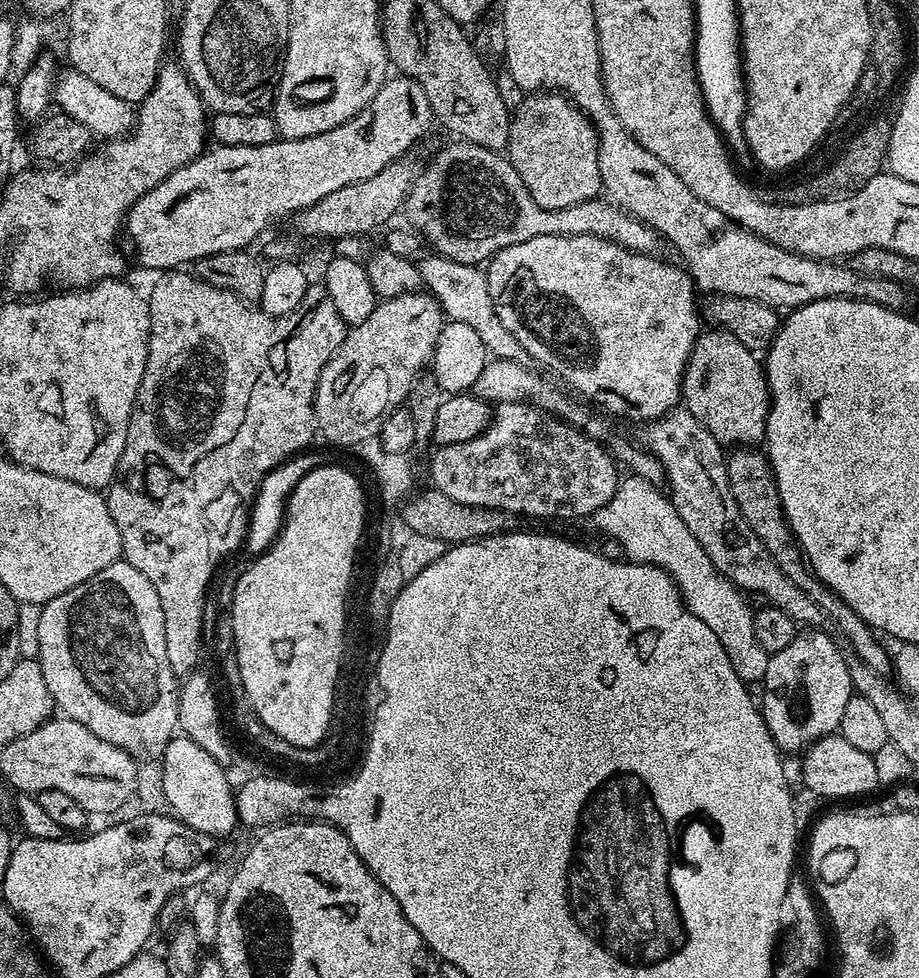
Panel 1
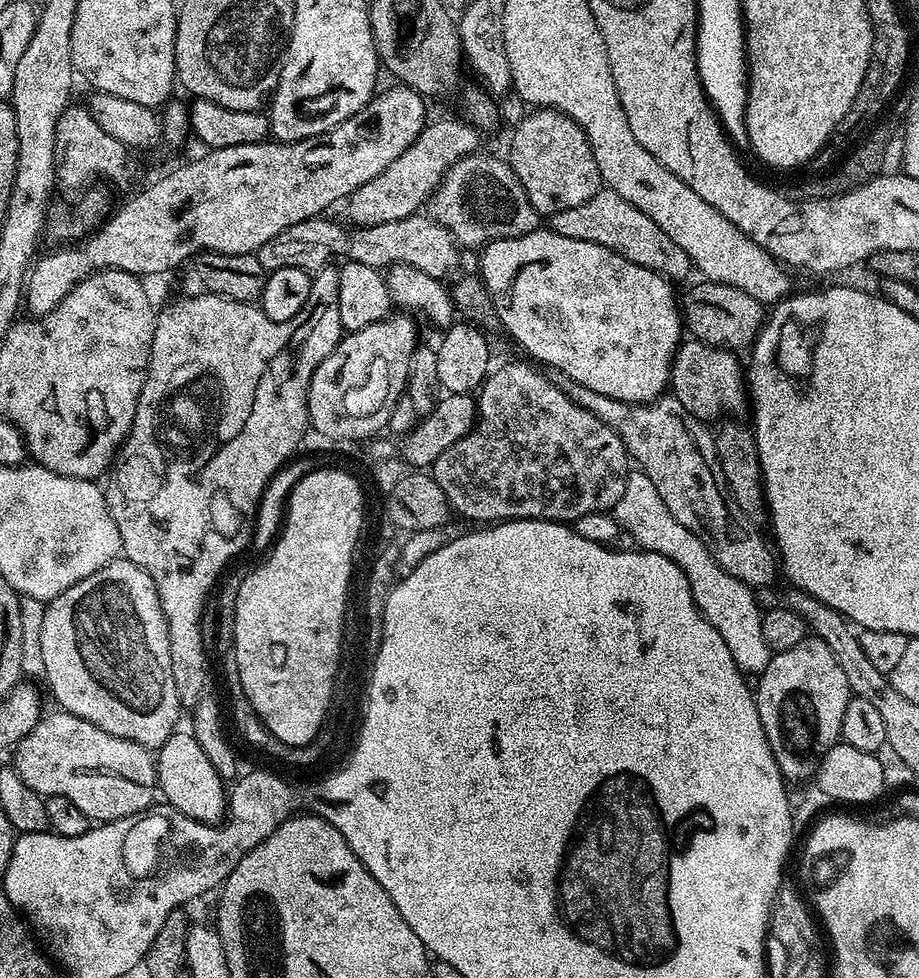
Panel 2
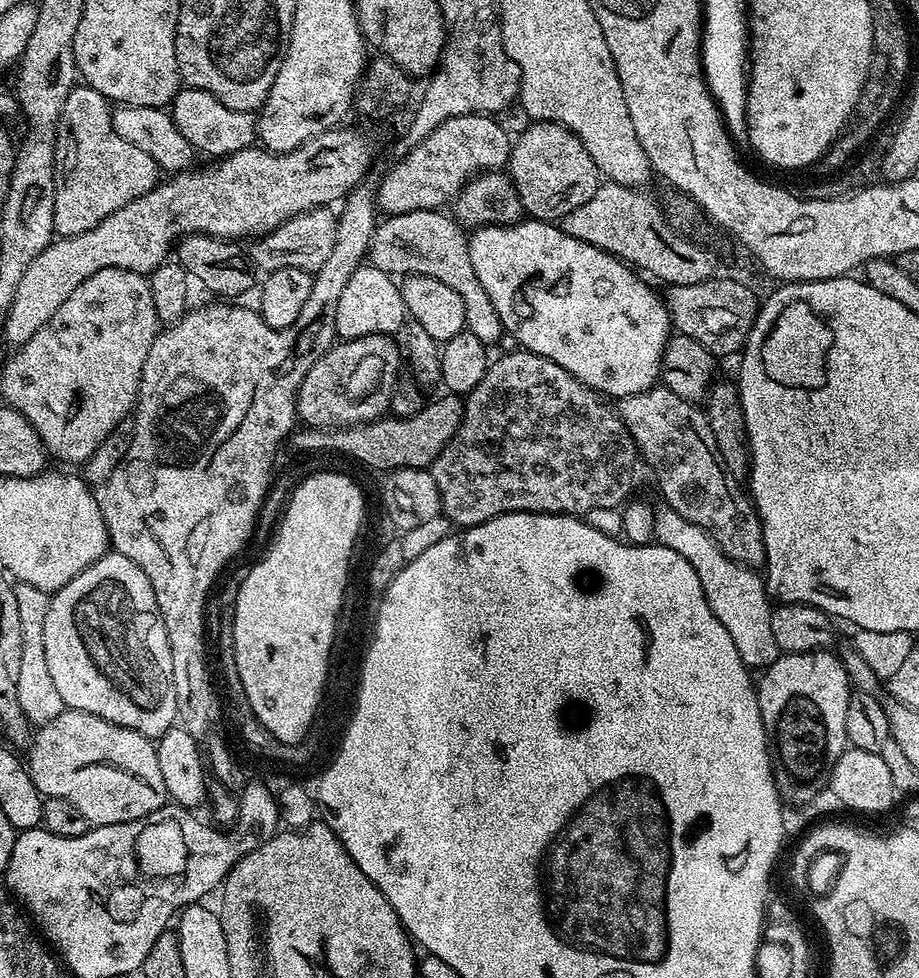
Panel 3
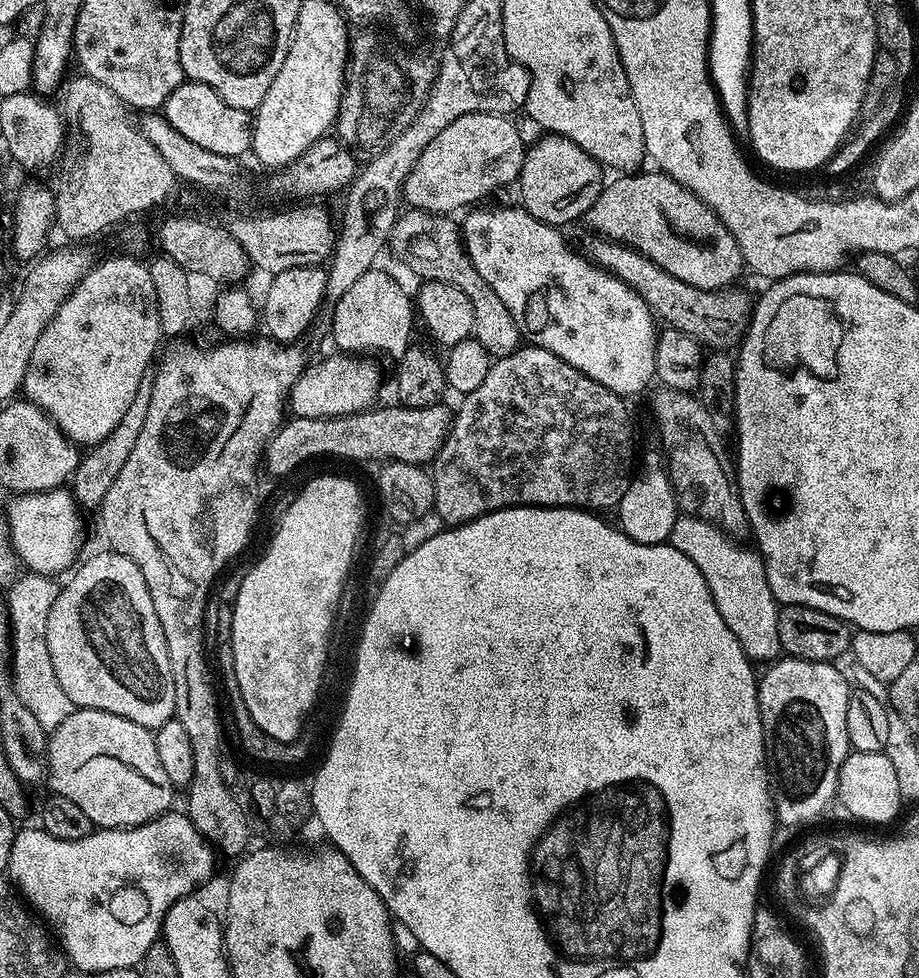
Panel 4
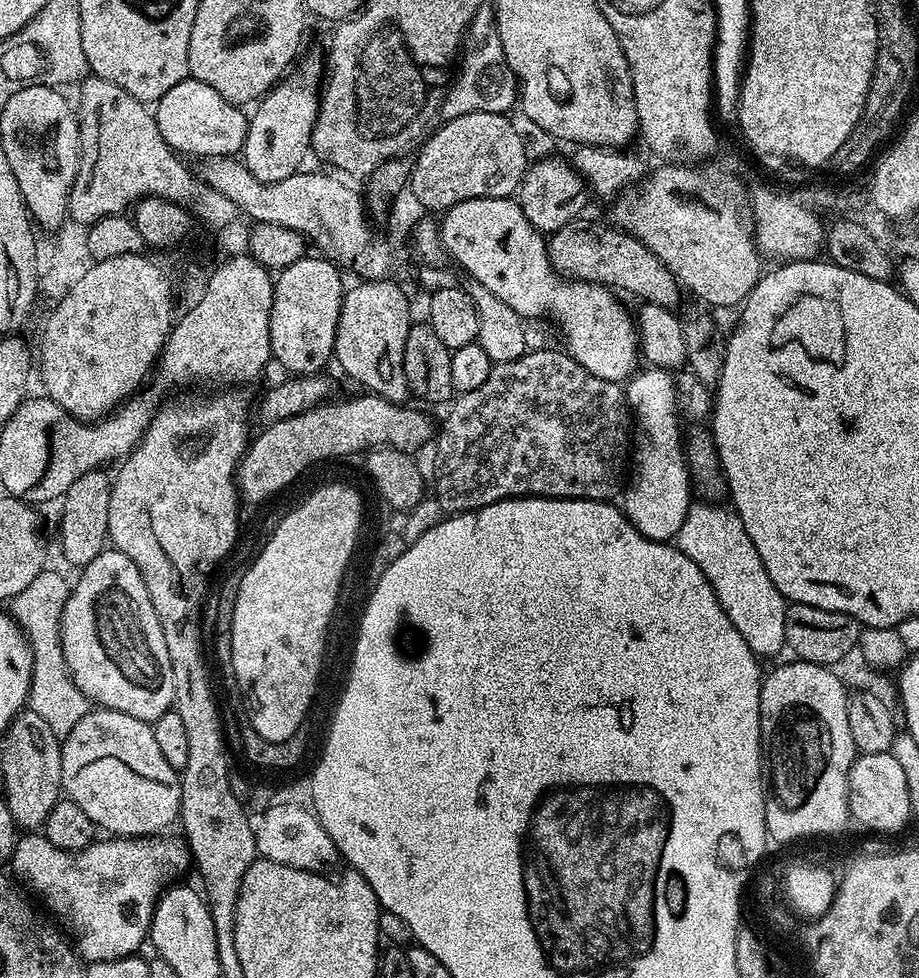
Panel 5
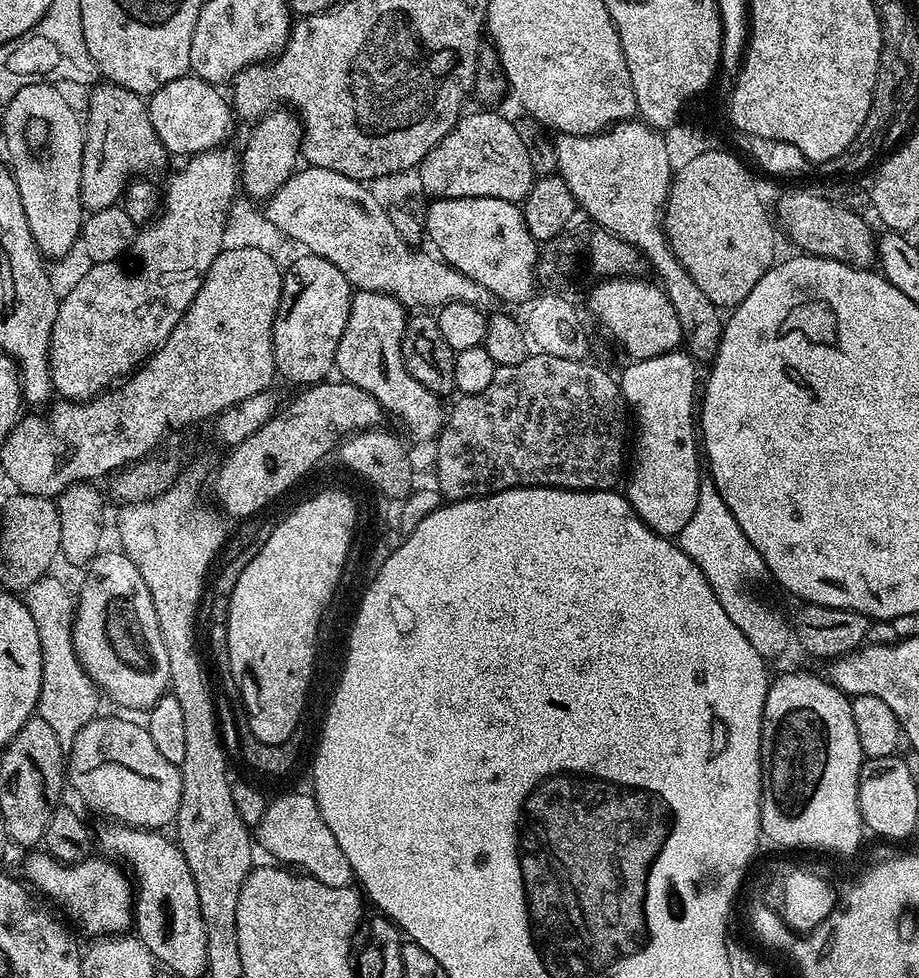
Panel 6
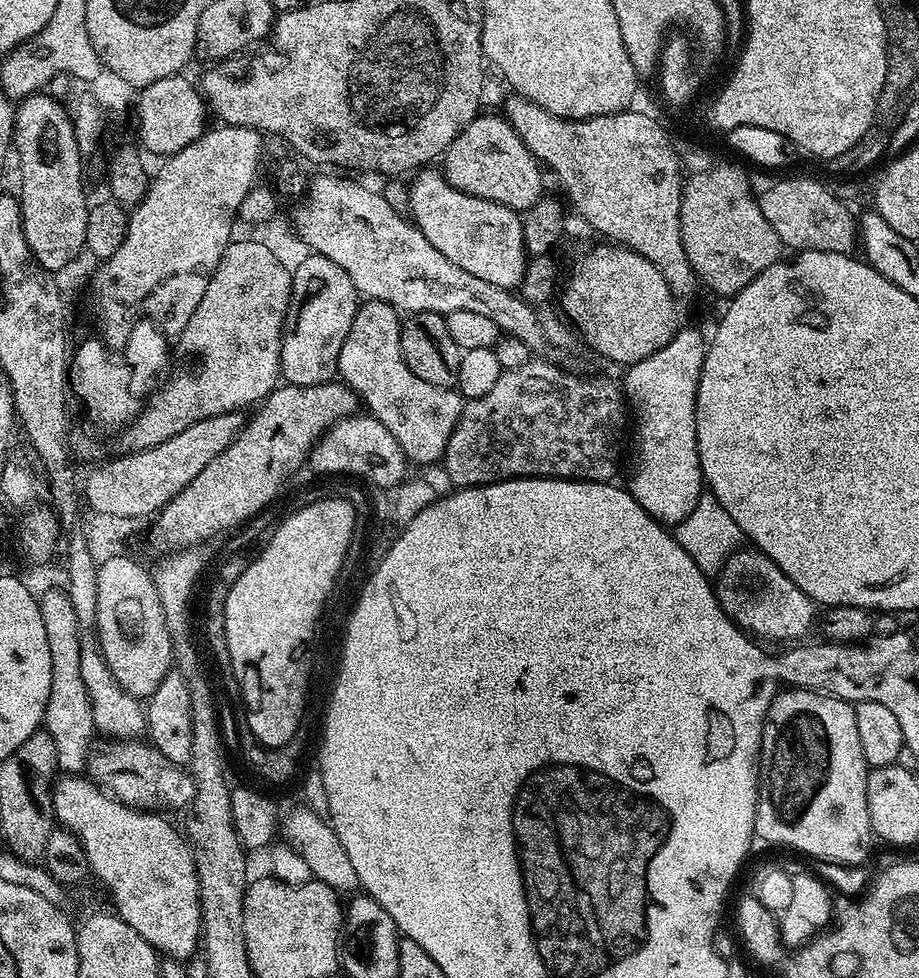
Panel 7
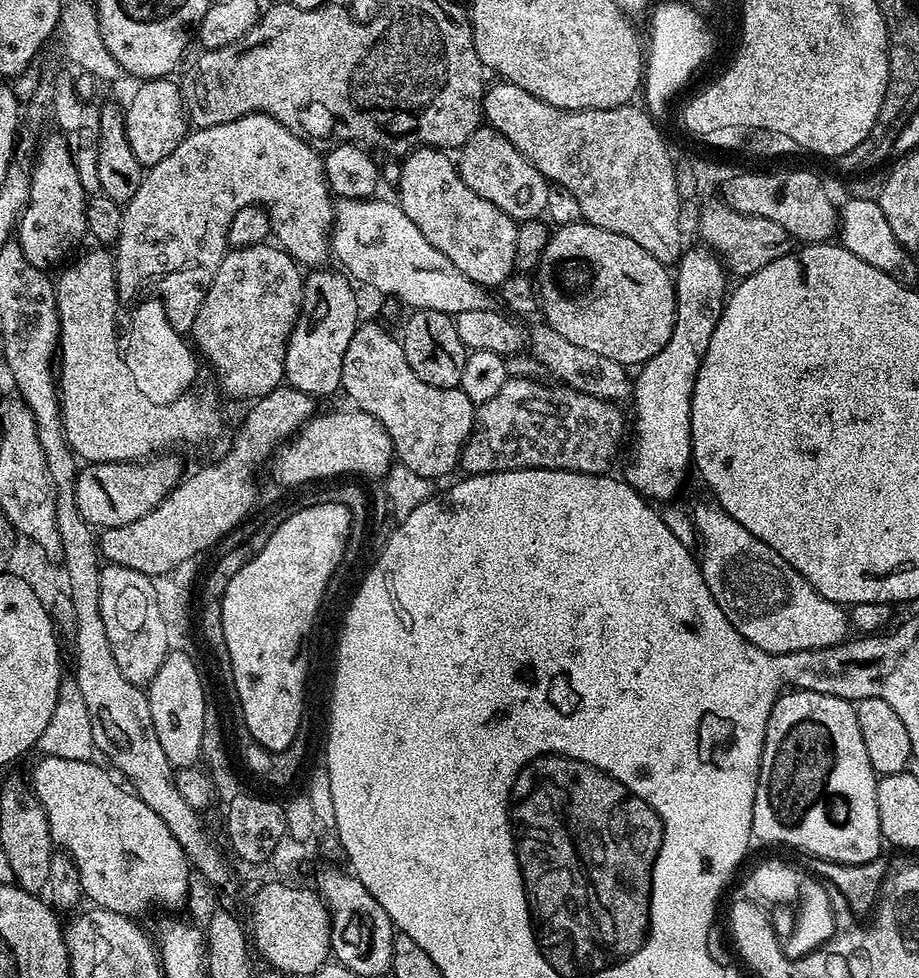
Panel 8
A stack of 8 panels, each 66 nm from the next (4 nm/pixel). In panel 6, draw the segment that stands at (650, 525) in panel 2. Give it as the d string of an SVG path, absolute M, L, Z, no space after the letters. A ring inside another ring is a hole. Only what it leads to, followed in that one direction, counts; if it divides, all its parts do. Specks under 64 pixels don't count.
M711 482L700 485L700 501L694 510L690 522L682 526L678 543L683 552L691 558L694 566L702 570L706 582L714 590L718 602L722 602L722 610L730 614L730 622L746 634L750 646L758 650L758 654L765 658L780 656L794 640L794 632L790 627L790 620L782 613L772 610L764 600L759 600L752 593L752 583L761 575L765 575L764 559L754 550L750 538L742 534L742 526L730 514L730 506L722 498L722 494Z

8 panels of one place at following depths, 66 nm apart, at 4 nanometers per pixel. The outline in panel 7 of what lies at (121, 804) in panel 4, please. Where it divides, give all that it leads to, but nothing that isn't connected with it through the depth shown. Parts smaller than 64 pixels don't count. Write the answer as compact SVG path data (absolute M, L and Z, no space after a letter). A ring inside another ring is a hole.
M112 740L104 742L101 748L93 747L87 758L86 772L101 789L110 790L111 795L126 806L141 810L164 810L160 808L184 810L192 803L196 793L191 772L179 764L170 763L148 742Z

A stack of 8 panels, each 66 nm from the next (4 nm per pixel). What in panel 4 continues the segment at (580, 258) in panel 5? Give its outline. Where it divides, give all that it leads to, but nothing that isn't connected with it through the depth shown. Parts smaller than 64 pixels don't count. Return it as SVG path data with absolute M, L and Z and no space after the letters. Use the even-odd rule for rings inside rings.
M595 234L589 237L582 249L584 259L626 282L630 290L644 299L653 317L661 325L682 330L701 345L709 344L707 347L712 350L732 350L743 340L754 304L751 299L748 301L746 293L739 292L739 287L729 286L718 288L714 292L703 292L698 290L698 286L690 286L690 282L682 282L666 274L666 270L662 270L654 262L650 262L650 258L630 246Z

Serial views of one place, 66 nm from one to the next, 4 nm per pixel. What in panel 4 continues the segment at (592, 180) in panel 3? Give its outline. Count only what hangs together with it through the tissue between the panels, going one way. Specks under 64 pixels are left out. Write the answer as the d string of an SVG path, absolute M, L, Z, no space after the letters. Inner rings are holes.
M555 134L541 135L524 154L518 177L519 203L544 224L565 226L579 216L581 219L598 198L602 187L600 172L601 165L577 144L570 142L570 138Z

